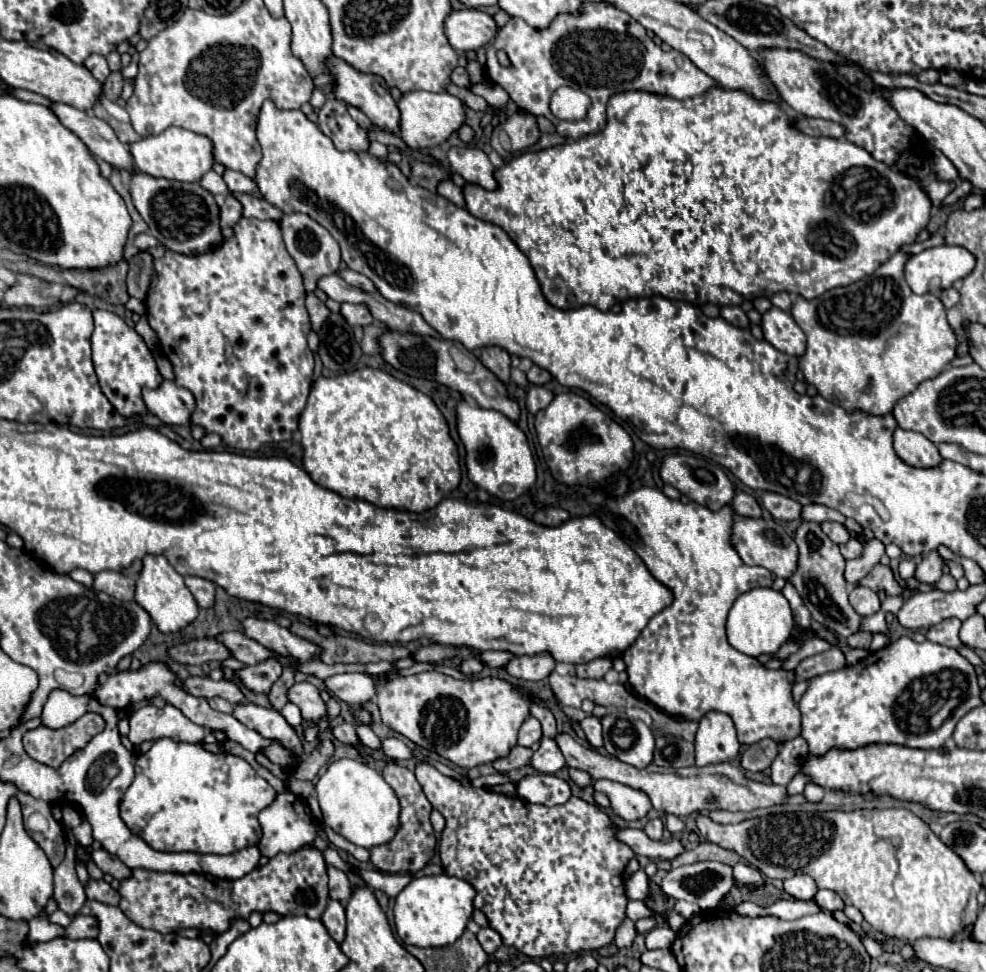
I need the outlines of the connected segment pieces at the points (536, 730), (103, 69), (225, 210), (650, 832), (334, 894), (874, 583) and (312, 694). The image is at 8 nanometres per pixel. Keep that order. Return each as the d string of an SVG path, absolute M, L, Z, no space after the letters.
M528 717L528 719L522 723L522 727L520 727L518 745L522 745L522 747L530 747L532 743L540 741L540 737L542 737L542 729L540 729L540 723L538 723L538 719L534 719L534 717Z
M90 55L84 65L88 67L88 71L94 75L96 81L104 83L106 77L110 75L110 69L108 69L108 63L106 63L106 57L104 55Z
M226 197L222 207L220 207L220 227L226 229L226 227L234 227L236 221L240 219L242 215L242 205L234 199L234 197Z
M656 817L656 819L650 819L648 823L646 823L646 829L644 829L644 833L650 837L650 839L660 839L662 837L662 831L664 831L664 823Z
M328 865L328 879L330 879L330 883L328 883L328 887L330 887L330 899L336 899L342 905L346 905L346 901L352 895L352 887L350 887L348 875L344 871Z
M876 565L858 585L864 585L864 587L870 587L870 589L884 589L886 595L904 595L904 599L908 597L908 593L902 591L902 587L898 585L898 581L894 579L890 567L884 567L884 565Z
M308 681L294 683L288 689L288 701L300 707L304 721L320 721L326 715L326 705L320 699L318 689Z

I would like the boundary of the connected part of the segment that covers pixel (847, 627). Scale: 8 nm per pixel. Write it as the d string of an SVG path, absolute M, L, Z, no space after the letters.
M802 521L802 525L796 531L794 537L798 545L798 569L788 579L800 593L804 605L812 613L812 619L824 625L834 635L840 635L842 639L848 639L850 635L860 631L862 617L854 611L854 607L848 601L848 583L844 581L844 557L836 543L832 543L818 523Z

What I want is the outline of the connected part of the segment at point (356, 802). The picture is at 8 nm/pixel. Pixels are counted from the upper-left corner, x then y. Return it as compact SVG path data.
M334 761L316 783L316 793L326 825L330 825L336 833L340 833L354 845L366 849L386 845L394 839L400 827L400 801L394 789L384 781L384 777L376 769L360 761Z

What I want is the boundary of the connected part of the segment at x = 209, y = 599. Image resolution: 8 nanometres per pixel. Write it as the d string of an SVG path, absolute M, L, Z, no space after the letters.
M188 575L186 577L186 587L190 589L190 593L194 595L198 607L212 607L214 605L214 591L216 591L216 585L208 579L202 579L202 577L192 577Z

